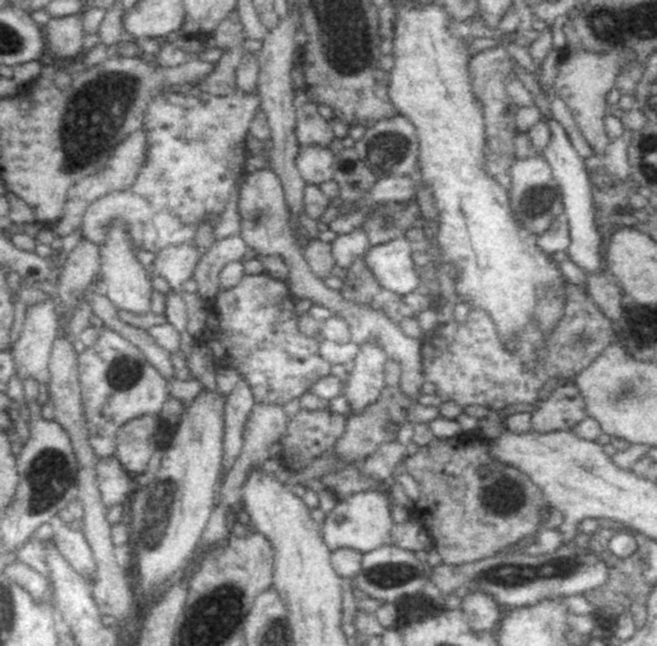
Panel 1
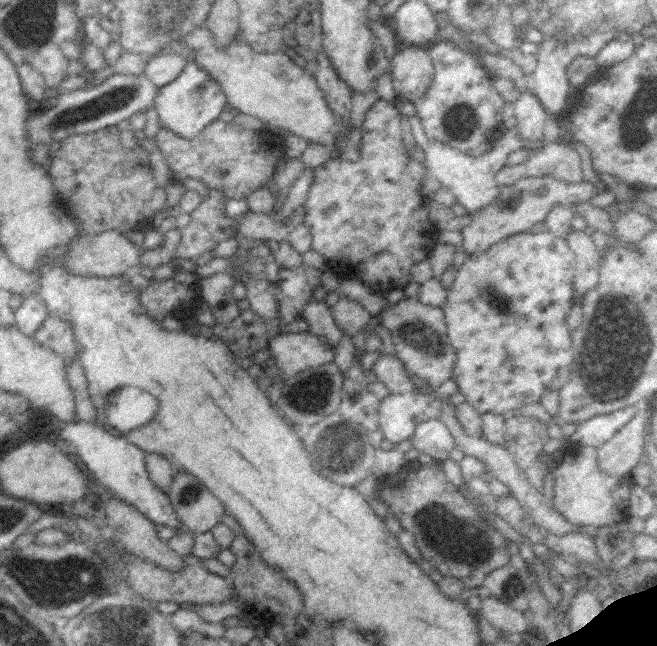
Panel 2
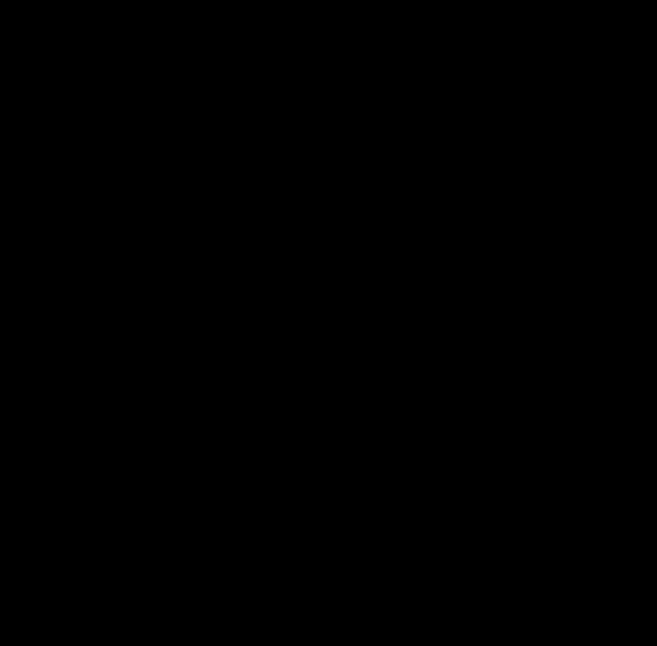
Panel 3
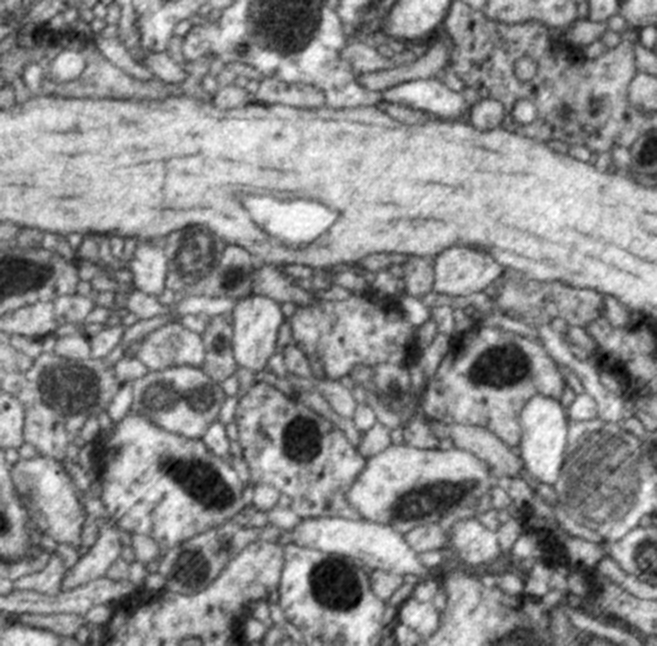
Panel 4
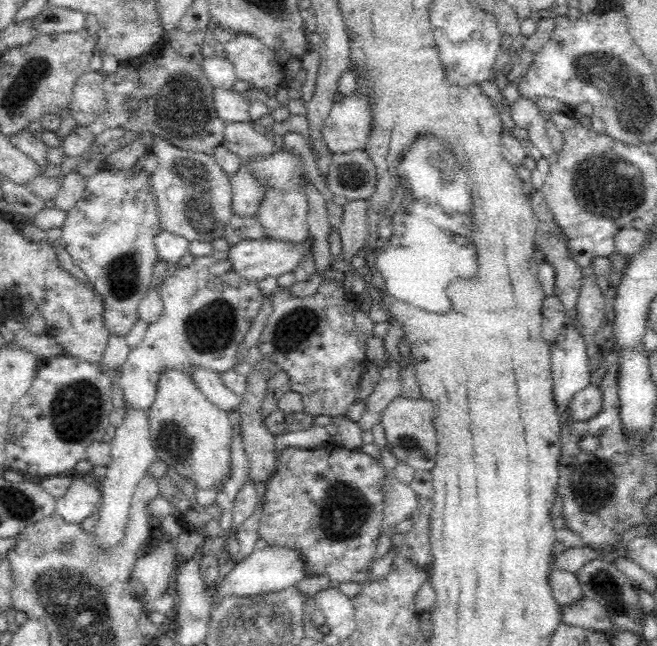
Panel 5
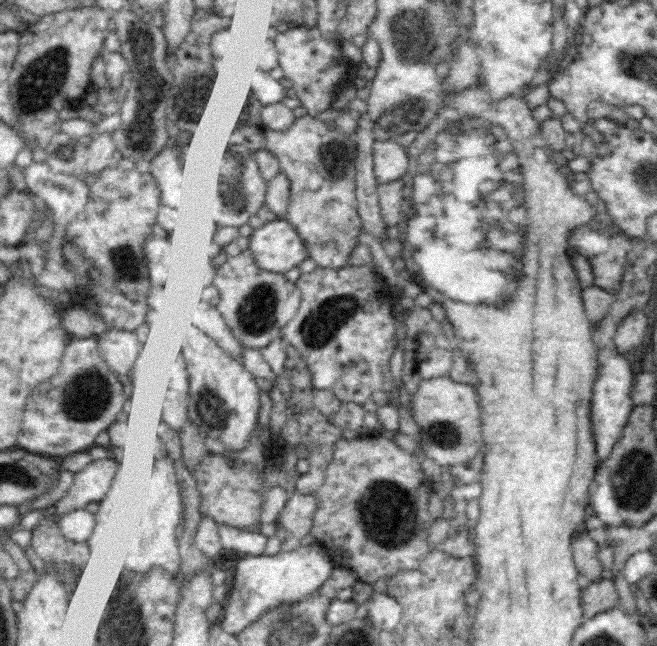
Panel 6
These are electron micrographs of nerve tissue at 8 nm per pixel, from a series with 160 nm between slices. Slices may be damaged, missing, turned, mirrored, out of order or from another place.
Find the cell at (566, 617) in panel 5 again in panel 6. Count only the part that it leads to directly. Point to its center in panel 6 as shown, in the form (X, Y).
(596, 597)

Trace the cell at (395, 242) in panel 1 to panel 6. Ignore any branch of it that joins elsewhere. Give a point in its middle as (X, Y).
(275, 246)

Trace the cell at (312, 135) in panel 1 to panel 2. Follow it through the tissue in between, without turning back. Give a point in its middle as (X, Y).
(433, 437)

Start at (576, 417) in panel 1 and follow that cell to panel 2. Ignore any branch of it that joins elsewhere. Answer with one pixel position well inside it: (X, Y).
(53, 333)

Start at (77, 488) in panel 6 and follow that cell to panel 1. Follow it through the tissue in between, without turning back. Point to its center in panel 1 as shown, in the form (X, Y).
(114, 482)

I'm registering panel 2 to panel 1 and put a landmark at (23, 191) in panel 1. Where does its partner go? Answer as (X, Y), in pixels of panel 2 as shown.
(636, 242)

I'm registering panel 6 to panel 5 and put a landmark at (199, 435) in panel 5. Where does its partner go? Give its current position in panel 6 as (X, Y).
(239, 424)

